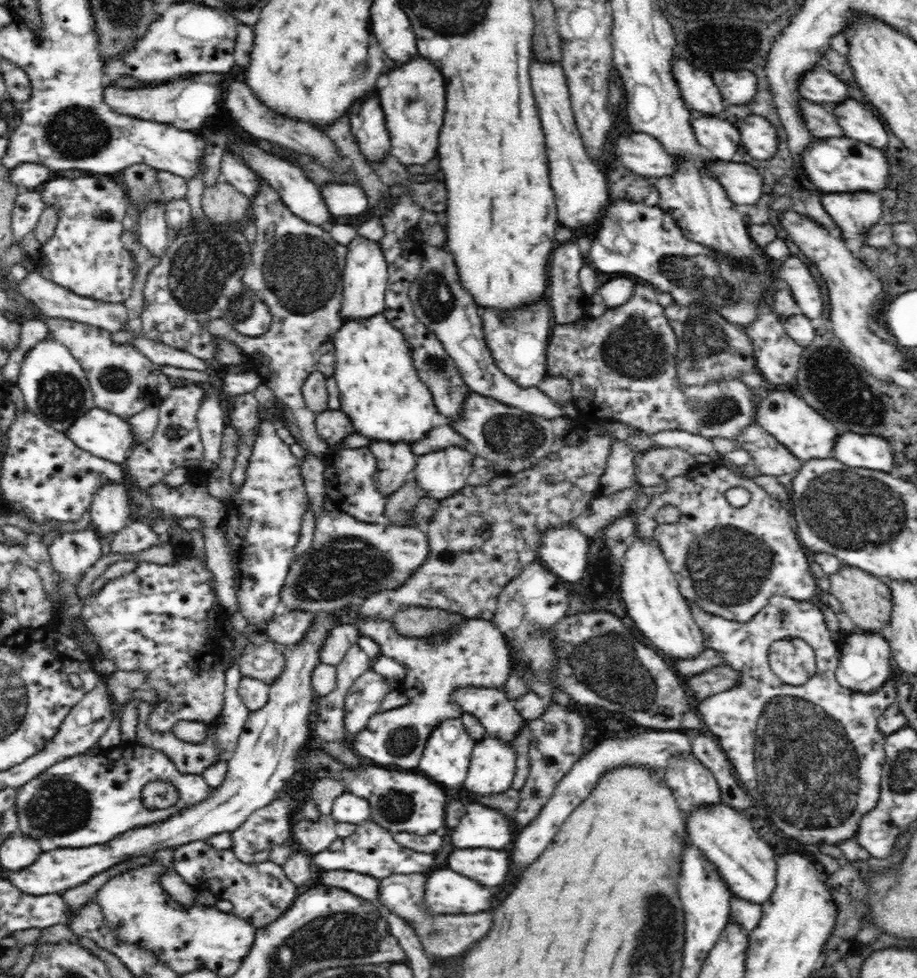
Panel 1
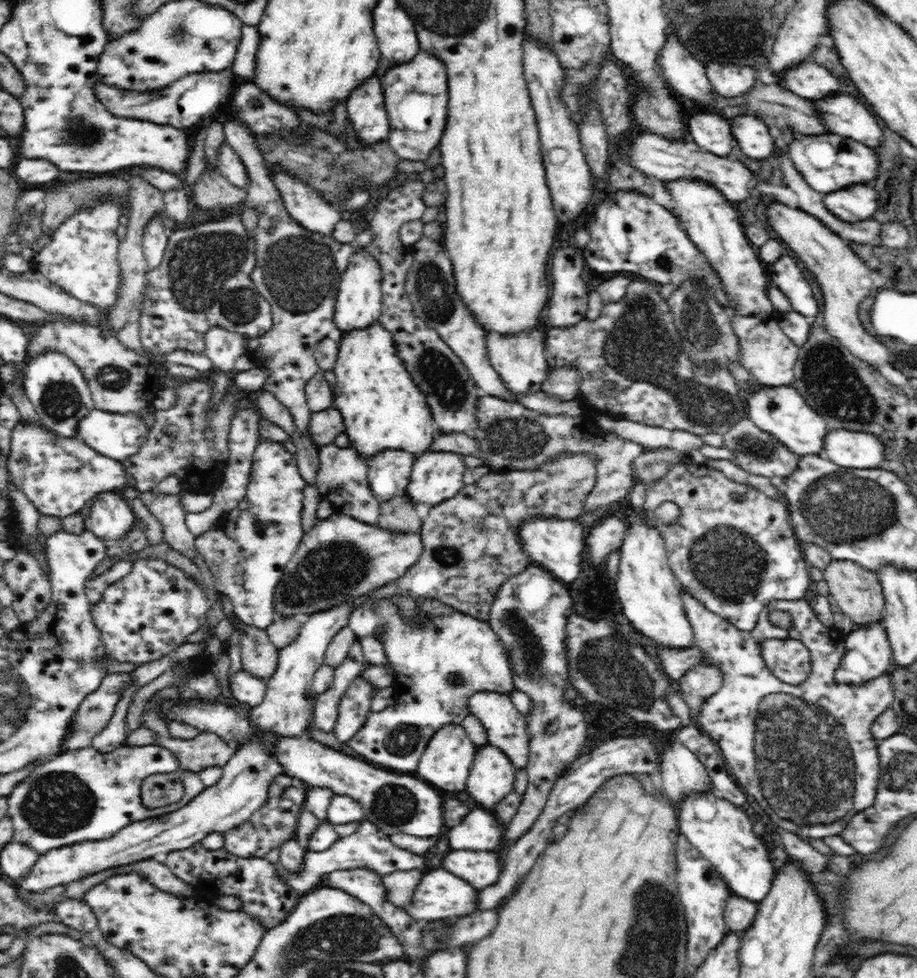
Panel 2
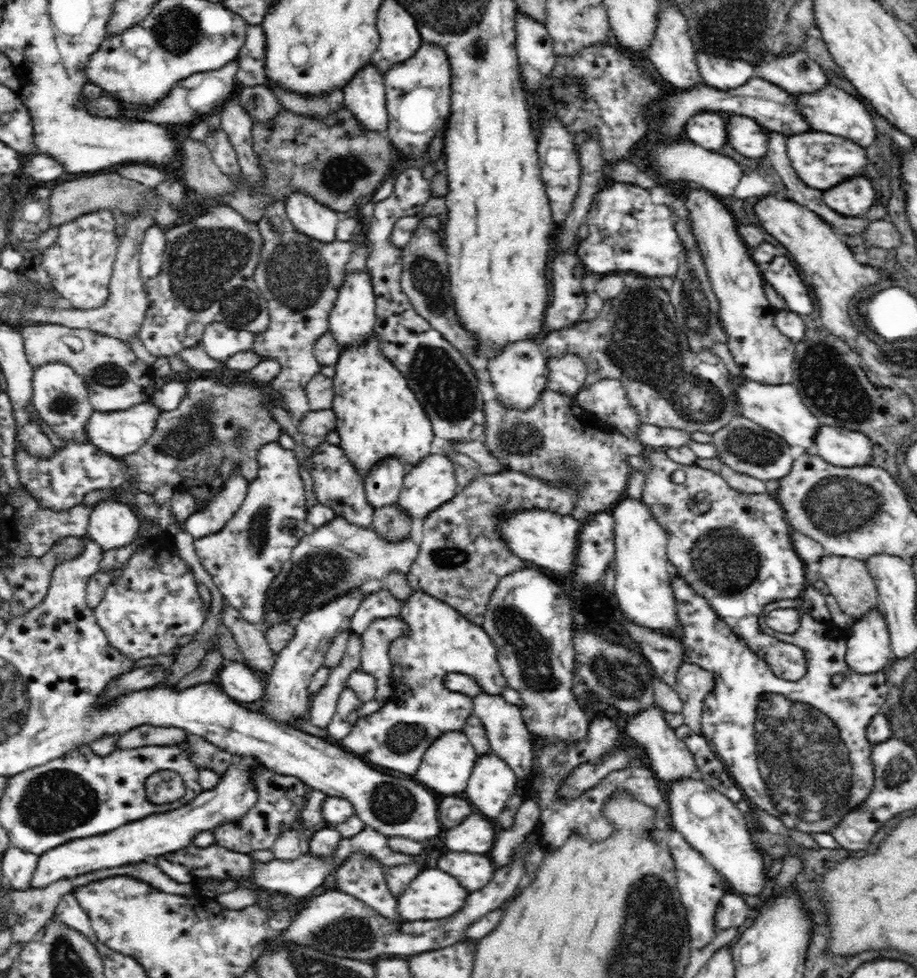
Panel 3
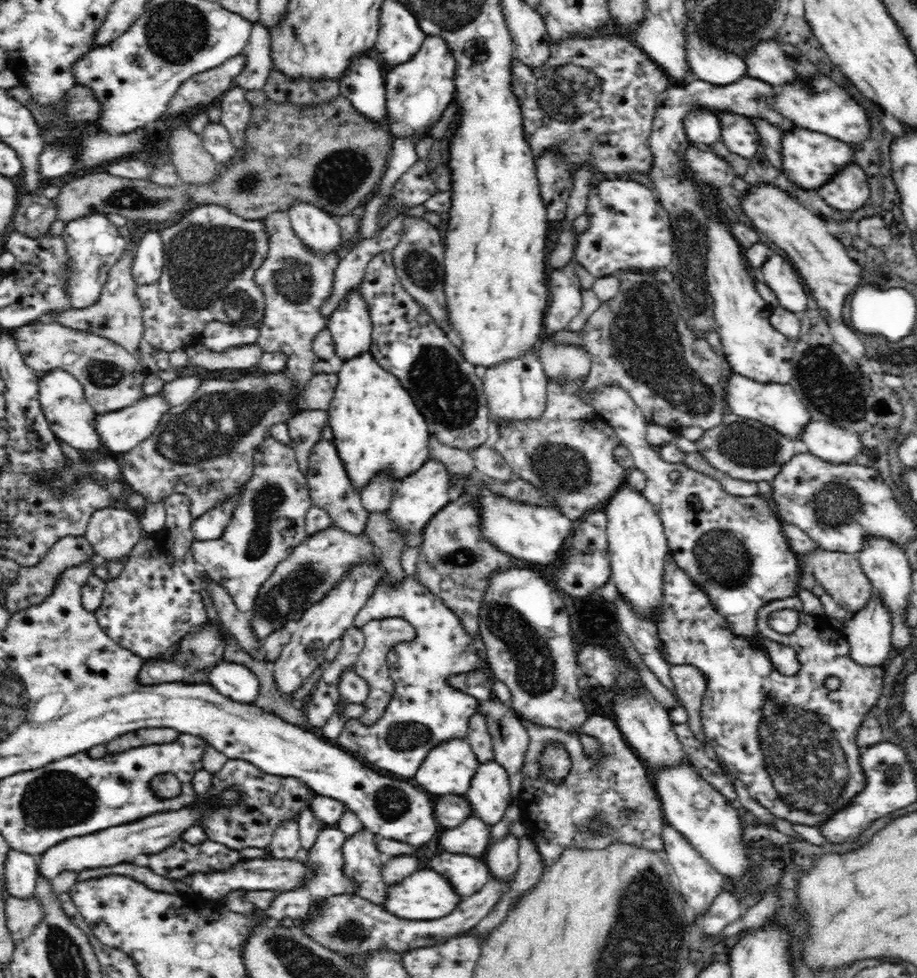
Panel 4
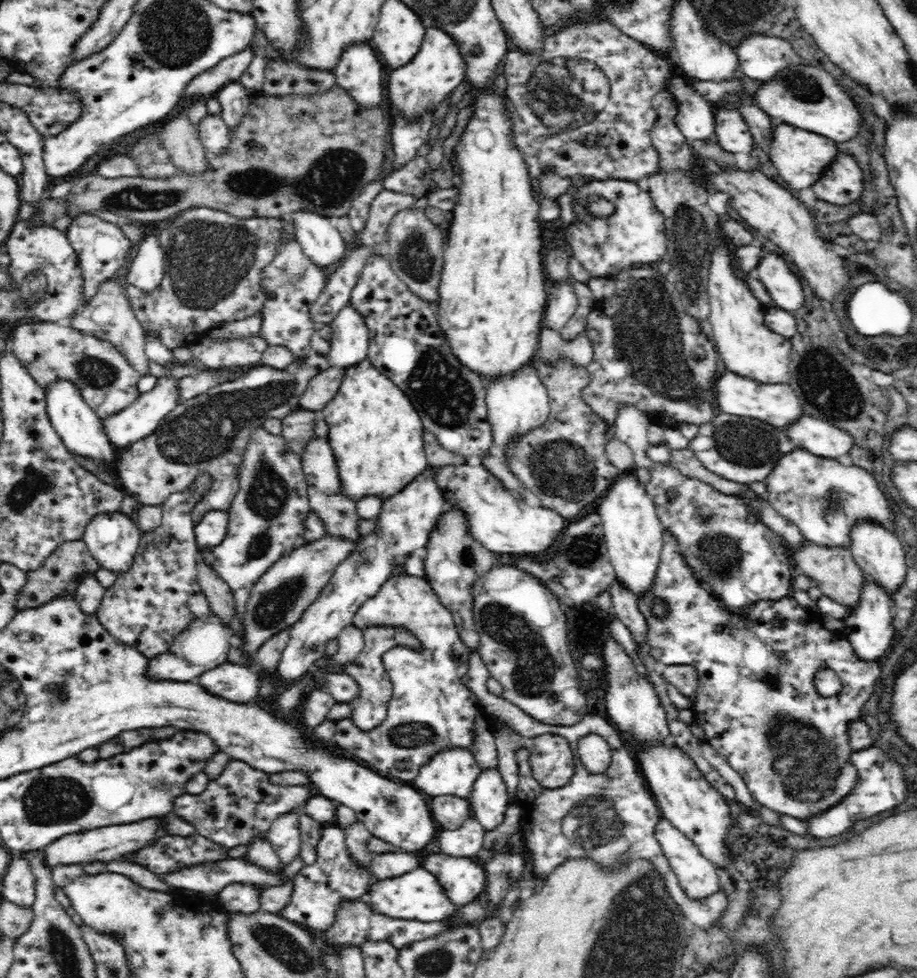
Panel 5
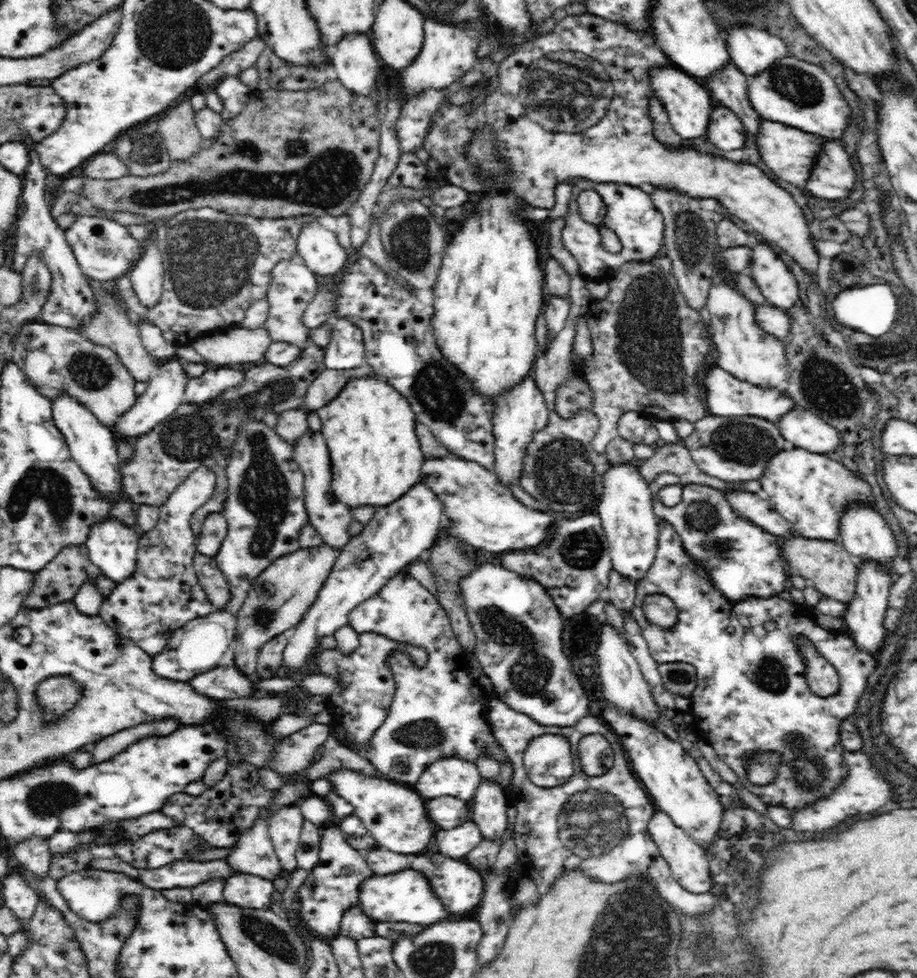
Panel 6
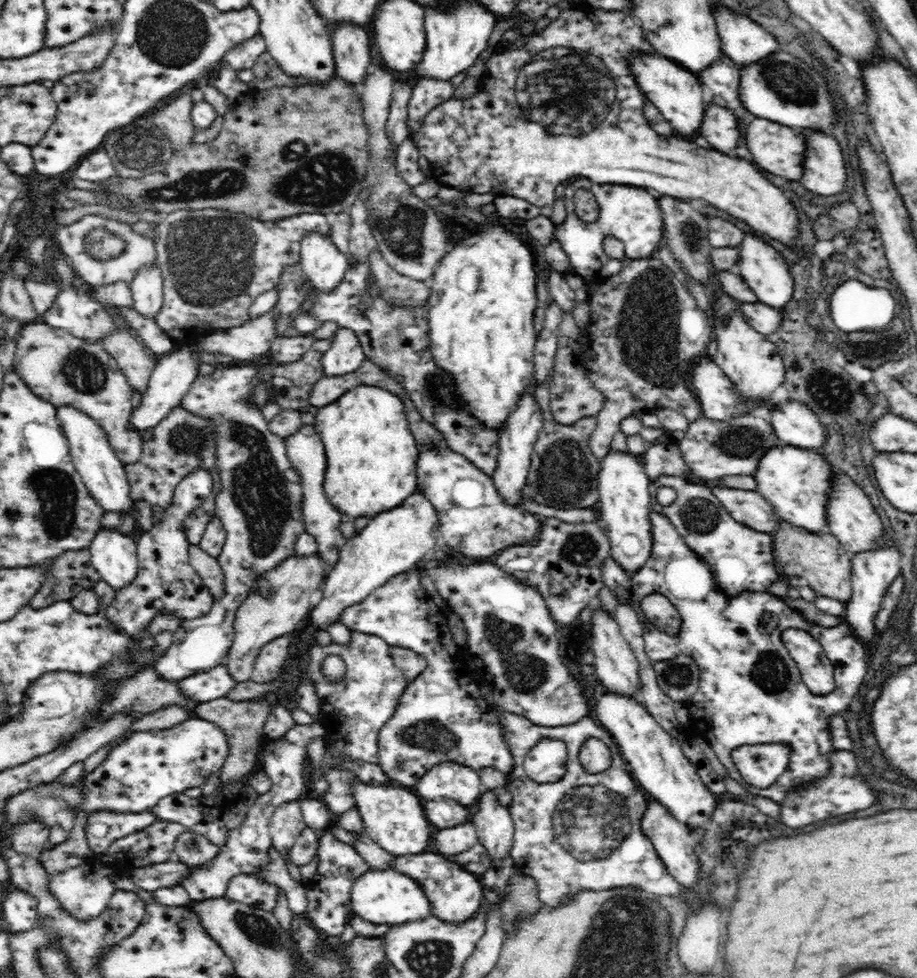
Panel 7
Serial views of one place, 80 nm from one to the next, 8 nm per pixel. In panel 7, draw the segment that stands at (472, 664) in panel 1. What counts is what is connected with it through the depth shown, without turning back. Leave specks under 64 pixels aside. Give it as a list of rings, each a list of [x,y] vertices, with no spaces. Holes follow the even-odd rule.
[[[416,568],[394,576],[362,602],[346,609],[342,612],[340,622],[350,630],[379,636],[388,644],[409,648],[414,653],[425,657],[427,661],[426,668],[400,696],[394,714],[380,729],[377,738],[378,765],[392,782],[414,788],[418,780],[433,767],[430,764],[442,764],[448,760],[466,765],[476,772],[483,768],[498,769],[507,775],[512,772],[514,759],[505,742],[505,735],[502,735],[498,710],[480,697],[478,688],[471,681],[465,660],[460,656],[460,646],[454,640],[446,621],[446,614],[422,587],[420,574]]]

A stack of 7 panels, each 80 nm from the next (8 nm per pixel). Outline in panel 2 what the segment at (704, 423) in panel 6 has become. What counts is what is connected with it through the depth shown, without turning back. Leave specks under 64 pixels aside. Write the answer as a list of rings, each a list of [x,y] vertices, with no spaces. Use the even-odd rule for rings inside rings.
[[[746,417],[726,428],[722,434],[722,446],[734,453],[732,463],[756,476],[772,478],[772,476],[787,477],[798,466],[798,456],[773,434],[758,428],[752,419]]]

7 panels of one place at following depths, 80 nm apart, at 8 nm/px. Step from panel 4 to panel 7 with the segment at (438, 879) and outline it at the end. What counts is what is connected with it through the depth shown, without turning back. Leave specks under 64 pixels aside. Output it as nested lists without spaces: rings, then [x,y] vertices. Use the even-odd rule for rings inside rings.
[[[371,868],[352,882],[352,888],[350,888],[352,912],[371,923],[389,925],[432,917],[430,902],[426,900],[420,886],[412,880],[412,877],[406,876],[406,873],[396,872],[392,869]]]

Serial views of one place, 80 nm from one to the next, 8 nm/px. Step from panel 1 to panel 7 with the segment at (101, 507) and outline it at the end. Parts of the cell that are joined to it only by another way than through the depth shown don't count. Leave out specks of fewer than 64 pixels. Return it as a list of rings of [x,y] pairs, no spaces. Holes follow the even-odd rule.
[[[100,528],[91,542],[88,548],[91,564],[101,580],[117,592],[128,588],[139,570],[136,542],[113,528]]]

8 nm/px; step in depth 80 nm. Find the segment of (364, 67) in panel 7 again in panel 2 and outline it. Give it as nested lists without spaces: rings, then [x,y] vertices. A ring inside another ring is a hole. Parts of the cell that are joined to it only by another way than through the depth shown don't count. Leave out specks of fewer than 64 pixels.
[[[374,76],[374,80],[366,80],[366,84],[345,102],[350,123],[358,139],[366,145],[388,139],[389,118],[380,79],[381,76]]]

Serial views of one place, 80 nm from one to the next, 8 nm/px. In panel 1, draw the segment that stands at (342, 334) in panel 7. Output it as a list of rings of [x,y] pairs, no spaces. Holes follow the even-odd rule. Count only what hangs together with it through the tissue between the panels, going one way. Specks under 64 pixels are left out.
[[[356,237],[347,246],[345,266],[342,275],[342,301],[340,316],[342,324],[346,320],[362,320],[383,312],[385,308],[385,290],[388,283],[386,261],[382,249],[376,241]]]

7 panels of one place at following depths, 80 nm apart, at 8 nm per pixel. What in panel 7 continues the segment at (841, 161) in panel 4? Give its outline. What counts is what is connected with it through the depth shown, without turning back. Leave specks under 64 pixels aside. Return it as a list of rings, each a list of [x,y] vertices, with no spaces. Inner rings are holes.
[[[755,117],[746,125],[746,145],[752,155],[752,161],[770,176],[784,176],[788,180],[800,181],[802,164],[805,162],[806,140],[802,132],[792,127],[784,126]]]

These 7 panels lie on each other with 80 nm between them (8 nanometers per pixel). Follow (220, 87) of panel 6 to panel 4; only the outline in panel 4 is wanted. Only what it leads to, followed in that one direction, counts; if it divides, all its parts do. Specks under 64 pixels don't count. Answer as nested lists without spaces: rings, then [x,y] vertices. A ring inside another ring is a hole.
[[[234,85],[218,100],[221,109],[220,122],[226,127],[235,149],[245,144],[245,131],[252,113],[252,106],[246,99],[246,90]]]

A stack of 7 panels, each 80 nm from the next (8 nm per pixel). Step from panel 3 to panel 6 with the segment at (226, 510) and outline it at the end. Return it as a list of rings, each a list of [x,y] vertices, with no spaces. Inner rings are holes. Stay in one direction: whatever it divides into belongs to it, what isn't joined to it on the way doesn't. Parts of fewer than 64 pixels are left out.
[[[210,513],[204,520],[197,536],[197,552],[214,558],[227,535],[226,519],[222,513]]]

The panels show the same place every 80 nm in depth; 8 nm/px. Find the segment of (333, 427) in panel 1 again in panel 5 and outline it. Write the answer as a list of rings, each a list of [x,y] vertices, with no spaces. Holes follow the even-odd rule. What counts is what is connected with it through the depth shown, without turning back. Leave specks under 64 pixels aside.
[[[298,408],[290,412],[283,420],[280,434],[285,438],[288,446],[295,453],[302,452],[310,440],[313,440],[314,420],[322,420],[320,411],[309,411]]]

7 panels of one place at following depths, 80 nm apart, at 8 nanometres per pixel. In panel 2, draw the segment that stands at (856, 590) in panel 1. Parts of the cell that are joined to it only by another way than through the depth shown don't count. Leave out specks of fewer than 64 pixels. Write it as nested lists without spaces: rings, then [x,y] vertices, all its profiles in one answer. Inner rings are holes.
[[[833,559],[826,569],[822,569],[824,581],[828,584],[830,598],[835,602],[854,623],[858,625],[879,623],[883,618],[884,593],[881,584],[877,581],[874,571],[859,567],[857,563],[846,560]]]

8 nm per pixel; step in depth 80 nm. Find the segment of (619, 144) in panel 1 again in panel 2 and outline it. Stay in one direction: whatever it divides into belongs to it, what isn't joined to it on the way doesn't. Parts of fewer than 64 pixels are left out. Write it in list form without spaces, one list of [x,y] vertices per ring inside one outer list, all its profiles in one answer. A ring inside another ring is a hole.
[[[640,133],[630,146],[630,164],[646,176],[654,176],[665,180],[680,180],[682,177],[698,178],[707,185],[713,185],[728,200],[746,200],[750,192],[746,190],[746,182],[752,178],[752,172],[741,161],[733,156],[712,155],[710,151],[702,151],[692,140],[686,143],[671,143],[651,133]]]

